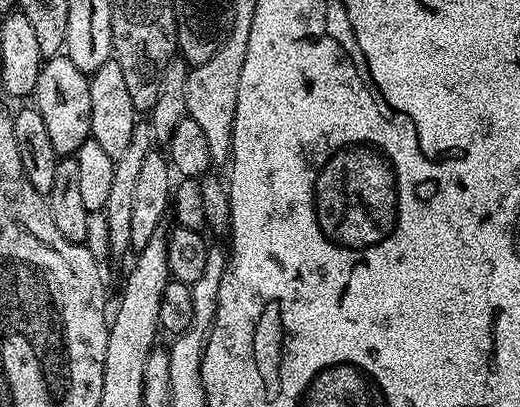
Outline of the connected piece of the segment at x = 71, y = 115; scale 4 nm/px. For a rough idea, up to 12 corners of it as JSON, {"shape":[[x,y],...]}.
{"shape":[[44,59],[33,107],[56,156],[91,139],[88,73]]}

